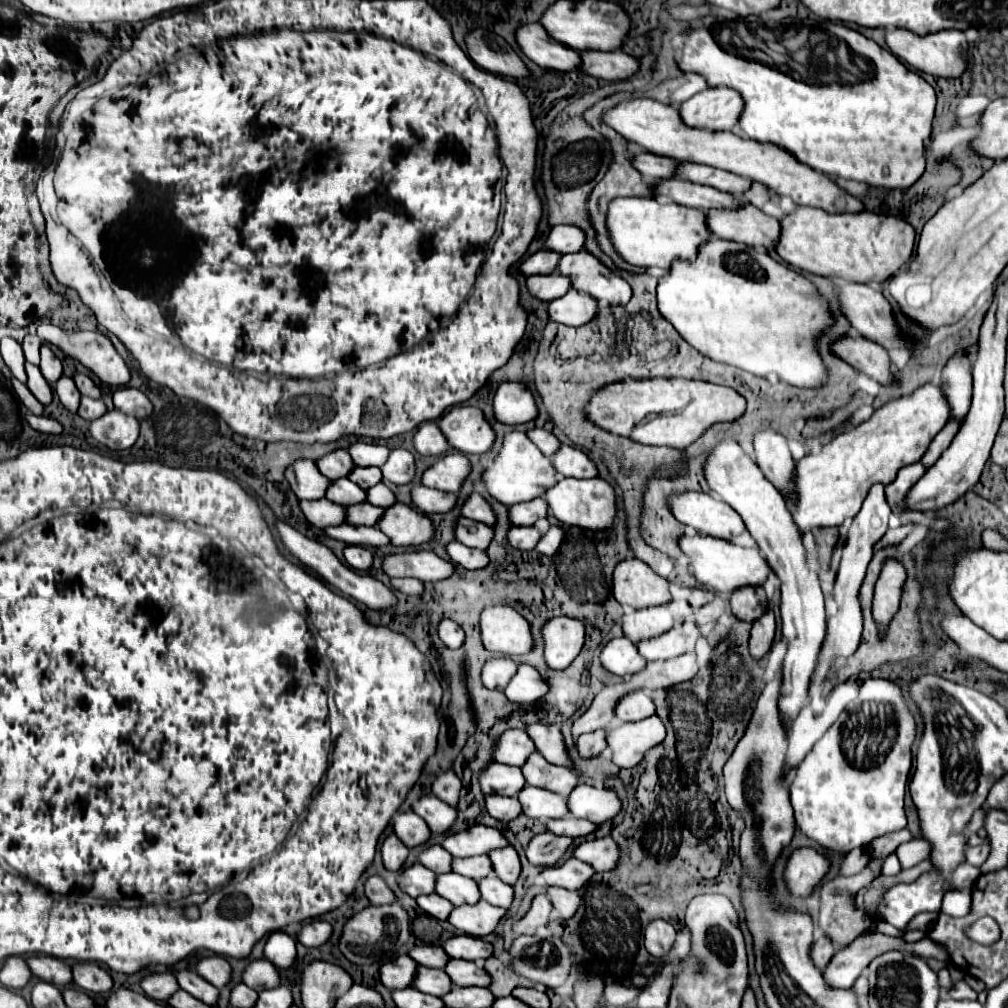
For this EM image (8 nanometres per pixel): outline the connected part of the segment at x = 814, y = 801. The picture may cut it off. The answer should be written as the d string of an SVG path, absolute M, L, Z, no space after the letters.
M883 678L865 680L859 696L841 712L835 724L815 742L805 760L795 768L789 796L801 834L817 842L825 852L845 856L855 848L867 848L879 836L907 828L903 798L911 770L911 744L915 740L917 722L917 712L913 712L897 684Z

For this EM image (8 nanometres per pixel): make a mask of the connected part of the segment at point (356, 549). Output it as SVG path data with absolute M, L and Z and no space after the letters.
M345 546L343 556L345 556L347 564L351 568L359 570L359 572L367 570L371 566L371 562L373 562L373 554L367 548L363 548L363 546Z

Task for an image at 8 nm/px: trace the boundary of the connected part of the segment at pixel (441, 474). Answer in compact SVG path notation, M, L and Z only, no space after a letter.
M447 452L433 466L425 468L425 472L421 474L421 484L443 492L457 492L469 470L471 466L465 454Z

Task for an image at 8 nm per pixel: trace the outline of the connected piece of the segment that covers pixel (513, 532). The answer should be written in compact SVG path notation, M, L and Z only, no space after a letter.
M513 526L507 532L507 544L517 550L533 550L541 538L541 530L535 526Z

